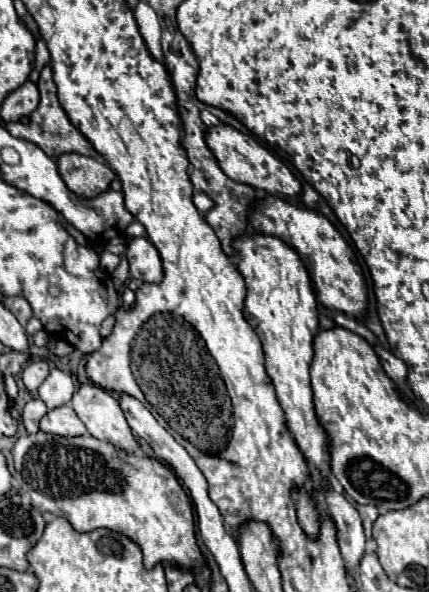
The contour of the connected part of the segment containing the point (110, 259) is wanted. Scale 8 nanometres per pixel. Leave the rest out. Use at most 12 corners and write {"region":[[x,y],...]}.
{"region":[[104,251],[100,267],[108,275],[118,267],[120,257]]}

